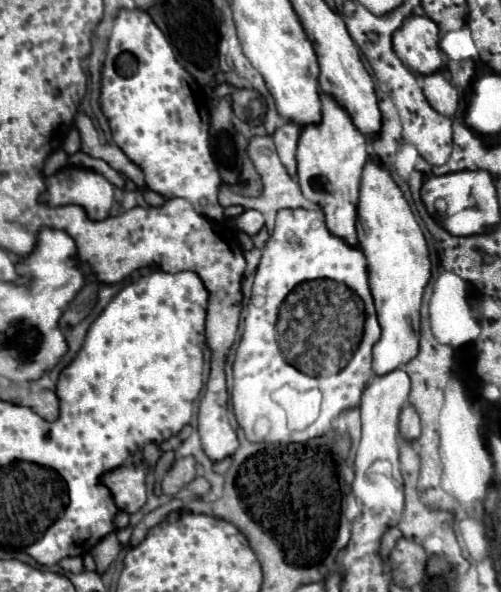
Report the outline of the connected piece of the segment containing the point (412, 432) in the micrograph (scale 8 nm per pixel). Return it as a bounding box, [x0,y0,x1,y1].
[400,405,420,441]

